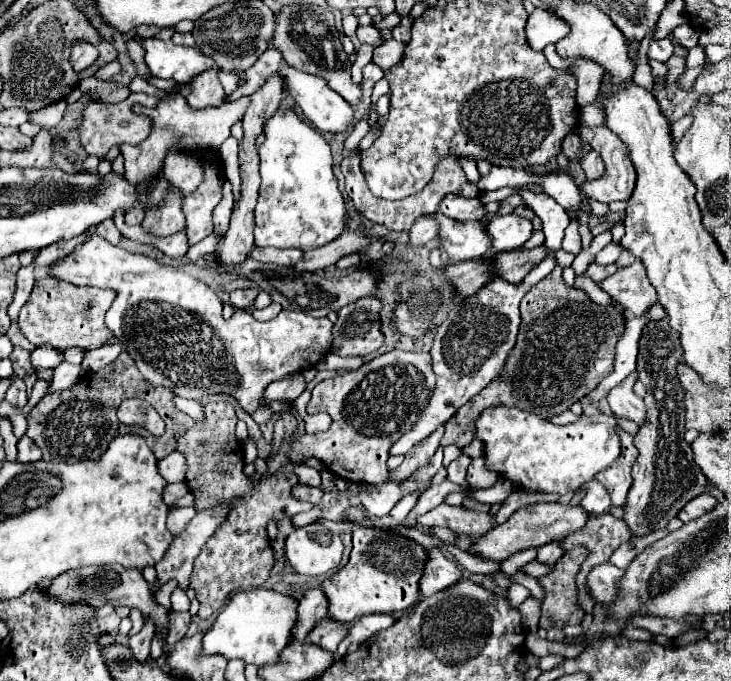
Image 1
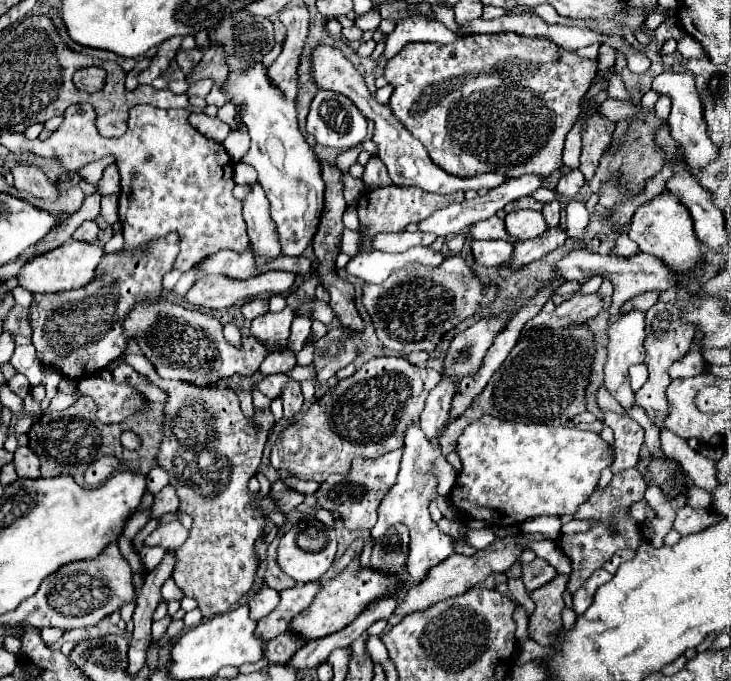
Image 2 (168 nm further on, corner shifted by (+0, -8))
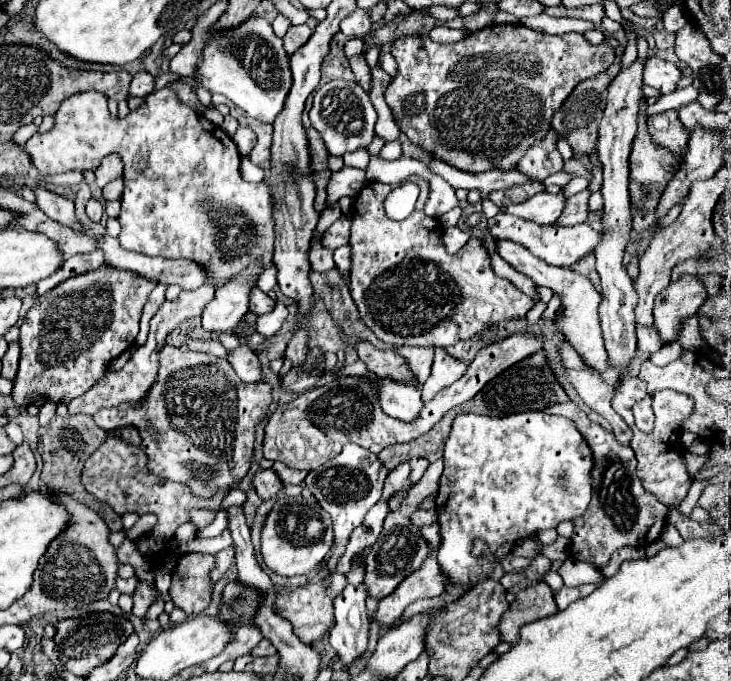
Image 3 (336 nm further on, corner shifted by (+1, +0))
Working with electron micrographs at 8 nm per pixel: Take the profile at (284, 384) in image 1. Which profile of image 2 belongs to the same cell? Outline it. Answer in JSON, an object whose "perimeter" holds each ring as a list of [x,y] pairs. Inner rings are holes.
{"perimeter":[[[269,375],[265,379],[261,379],[255,389],[261,391],[263,395],[267,395],[269,399],[275,399],[277,395],[281,395],[281,389],[285,387],[285,383],[289,381],[289,375]]]}

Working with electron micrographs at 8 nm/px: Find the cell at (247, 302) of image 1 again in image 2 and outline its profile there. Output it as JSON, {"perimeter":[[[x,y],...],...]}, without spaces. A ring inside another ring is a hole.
{"perimeter":[[[251,299],[249,303],[243,305],[243,317],[245,319],[255,319],[259,315],[265,315],[269,311],[269,301],[267,299]]]}

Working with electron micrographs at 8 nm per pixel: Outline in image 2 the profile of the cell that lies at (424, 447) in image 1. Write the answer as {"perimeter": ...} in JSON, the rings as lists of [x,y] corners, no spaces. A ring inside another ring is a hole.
{"perimeter":[[[443,377],[441,383],[429,393],[425,401],[425,409],[421,411],[421,427],[427,439],[431,439],[437,433],[437,429],[445,425],[455,391],[457,391],[457,383],[453,379]]]}

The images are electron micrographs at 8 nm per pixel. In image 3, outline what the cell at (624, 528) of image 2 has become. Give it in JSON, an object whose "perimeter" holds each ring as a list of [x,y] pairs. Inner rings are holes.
{"perimeter":[[[560,403],[546,413],[554,413],[566,417],[576,423],[578,431],[584,435],[586,443],[594,453],[594,471],[592,471],[592,501],[584,515],[572,519],[574,533],[570,539],[570,557],[590,563],[596,569],[606,567],[610,555],[620,547],[644,547],[656,541],[666,523],[666,505],[662,505],[654,495],[650,495],[638,475],[636,475],[636,459],[634,451],[626,445],[616,443],[614,449],[614,435],[604,431],[598,423],[590,421],[588,415],[578,409],[576,403]]]}

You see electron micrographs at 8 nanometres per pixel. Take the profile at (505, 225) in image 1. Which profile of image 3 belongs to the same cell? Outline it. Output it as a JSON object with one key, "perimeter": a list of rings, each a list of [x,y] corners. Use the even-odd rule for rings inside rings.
{"perimeter":[[[538,193],[524,203],[508,205],[504,209],[504,213],[516,215],[520,219],[526,219],[526,221],[532,221],[538,225],[552,225],[554,219],[558,219],[558,215],[562,213],[562,207],[564,207],[562,193],[558,193],[558,195]]]}

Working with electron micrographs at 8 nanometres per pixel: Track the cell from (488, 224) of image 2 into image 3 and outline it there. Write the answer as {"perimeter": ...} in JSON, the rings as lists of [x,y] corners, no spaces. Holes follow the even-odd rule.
{"perimeter":[[[498,213],[496,217],[488,219],[488,229],[492,233],[492,237],[496,239],[510,239],[516,243],[522,243],[524,247],[528,247],[536,257],[544,259],[550,265],[560,265],[560,267],[570,267],[572,263],[576,263],[578,259],[594,253],[594,243],[598,243],[598,231],[594,231],[592,227],[588,227],[586,223],[582,225],[574,225],[574,227],[552,227],[552,225],[534,225],[530,221],[506,215],[506,213]]]}

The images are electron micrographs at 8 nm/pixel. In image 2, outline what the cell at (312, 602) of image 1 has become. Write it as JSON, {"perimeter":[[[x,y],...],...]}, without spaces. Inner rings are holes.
{"perimeter":[[[283,633],[283,635],[277,635],[275,639],[271,639],[267,643],[267,655],[265,659],[269,663],[279,663],[279,665],[285,665],[287,659],[303,645],[303,639],[299,639],[297,635],[289,635],[289,633]]]}

